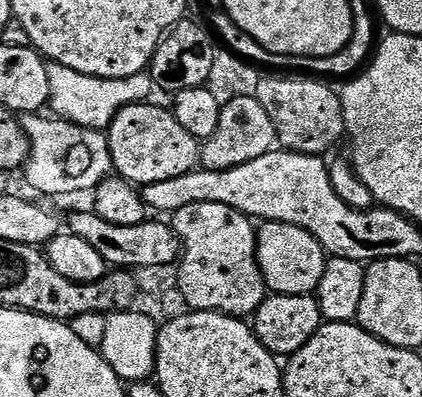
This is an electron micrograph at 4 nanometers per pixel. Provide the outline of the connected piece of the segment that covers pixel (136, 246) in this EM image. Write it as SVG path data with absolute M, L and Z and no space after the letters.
M86 208L82 214L71 215L69 222L67 218L67 226L72 233L87 240L87 244L91 244L91 248L95 248L99 256L103 256L106 267L130 272L138 272L137 270L150 272L157 267L167 268L172 262L174 265L180 259L183 249L181 237L174 232L168 221L153 221L146 220L139 224L111 224L111 220L103 220L103 216Z

